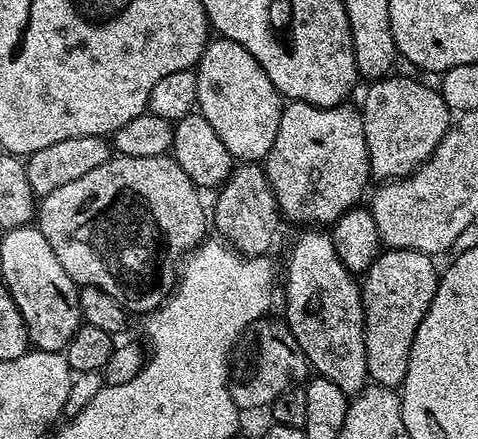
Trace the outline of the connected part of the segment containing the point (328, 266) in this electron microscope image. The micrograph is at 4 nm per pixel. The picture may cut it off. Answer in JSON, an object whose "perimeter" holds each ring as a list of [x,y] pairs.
{"perimeter":[[[301,230],[289,248],[289,257],[285,260],[285,313],[283,319],[288,324],[295,342],[303,350],[310,369],[316,375],[327,378],[339,386],[345,395],[352,398],[367,387],[367,350],[365,349],[365,311],[361,301],[361,286],[354,273],[339,262],[335,254],[332,235],[325,230]]]}

